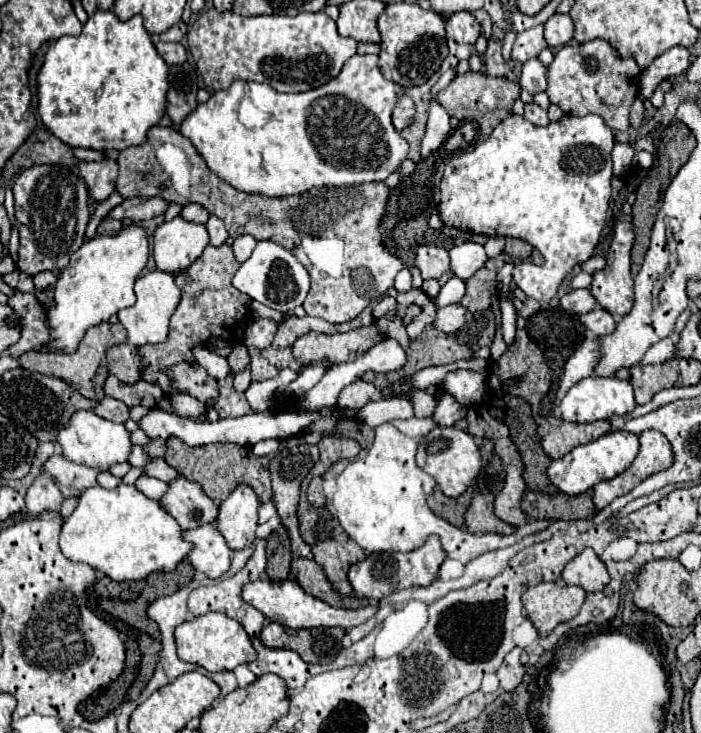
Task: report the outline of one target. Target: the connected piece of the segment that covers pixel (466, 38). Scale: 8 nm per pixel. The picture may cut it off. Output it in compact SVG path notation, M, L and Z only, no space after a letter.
M459 11L447 19L447 27L451 29L451 35L457 43L475 43L481 35L481 25L469 11Z

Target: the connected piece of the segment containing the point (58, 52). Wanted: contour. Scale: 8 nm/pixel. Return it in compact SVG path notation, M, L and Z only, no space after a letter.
M97 11L83 25L79 37L61 37L49 45L39 71L39 113L47 129L69 147L123 151L131 145L141 145L147 139L147 131L161 121L167 107L167 75L169 67L159 57L141 15L119 21L111 11Z

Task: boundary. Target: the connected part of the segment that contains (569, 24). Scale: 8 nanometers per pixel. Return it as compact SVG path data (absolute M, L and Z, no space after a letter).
M555 13L545 23L545 41L549 47L563 47L573 39L573 21L569 15Z

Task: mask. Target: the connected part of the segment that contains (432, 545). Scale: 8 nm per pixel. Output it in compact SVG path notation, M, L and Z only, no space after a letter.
M431 535L427 539L427 543L415 551L407 551L407 553L373 553L367 559L355 563L349 569L349 583L355 591L357 597L367 597L367 599L375 599L381 601L383 597L407 589L407 587L427 587L433 583L433 579L437 579L439 567L445 561L445 549L441 547L441 541L437 535Z

